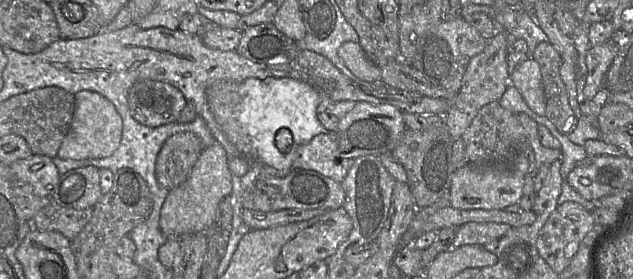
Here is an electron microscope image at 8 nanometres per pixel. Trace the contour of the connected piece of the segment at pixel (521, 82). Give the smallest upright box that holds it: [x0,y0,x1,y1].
[509,57,546,116]

